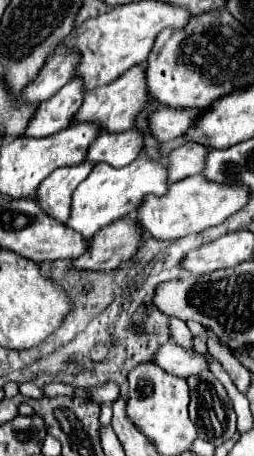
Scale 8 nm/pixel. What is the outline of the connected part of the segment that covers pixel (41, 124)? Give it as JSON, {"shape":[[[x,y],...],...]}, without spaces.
{"shape":[[[75,77],[71,79],[57,95],[53,95],[49,101],[41,103],[37,111],[33,113],[33,121],[27,123],[27,129],[23,137],[49,137],[61,129],[67,129],[67,125],[73,121],[73,115],[79,111],[83,103],[83,85]]]}

